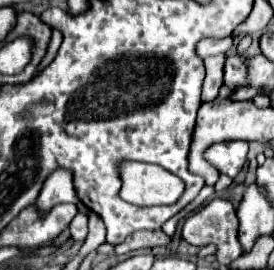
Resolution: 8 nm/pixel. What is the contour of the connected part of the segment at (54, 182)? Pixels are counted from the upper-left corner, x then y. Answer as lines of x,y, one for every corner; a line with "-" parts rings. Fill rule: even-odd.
66,170
52,172
46,178
46,184
42,186
42,192
36,200
36,206
42,208
42,212
46,212
46,208
52,208
62,202
74,202
74,204
78,202
78,196
72,184
72,174

